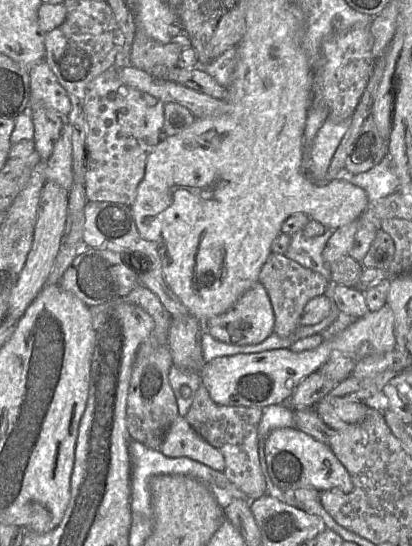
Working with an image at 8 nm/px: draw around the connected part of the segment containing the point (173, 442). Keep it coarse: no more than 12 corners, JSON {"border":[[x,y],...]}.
{"border":[[178,416],[159,451],[223,471],[223,454]]}

